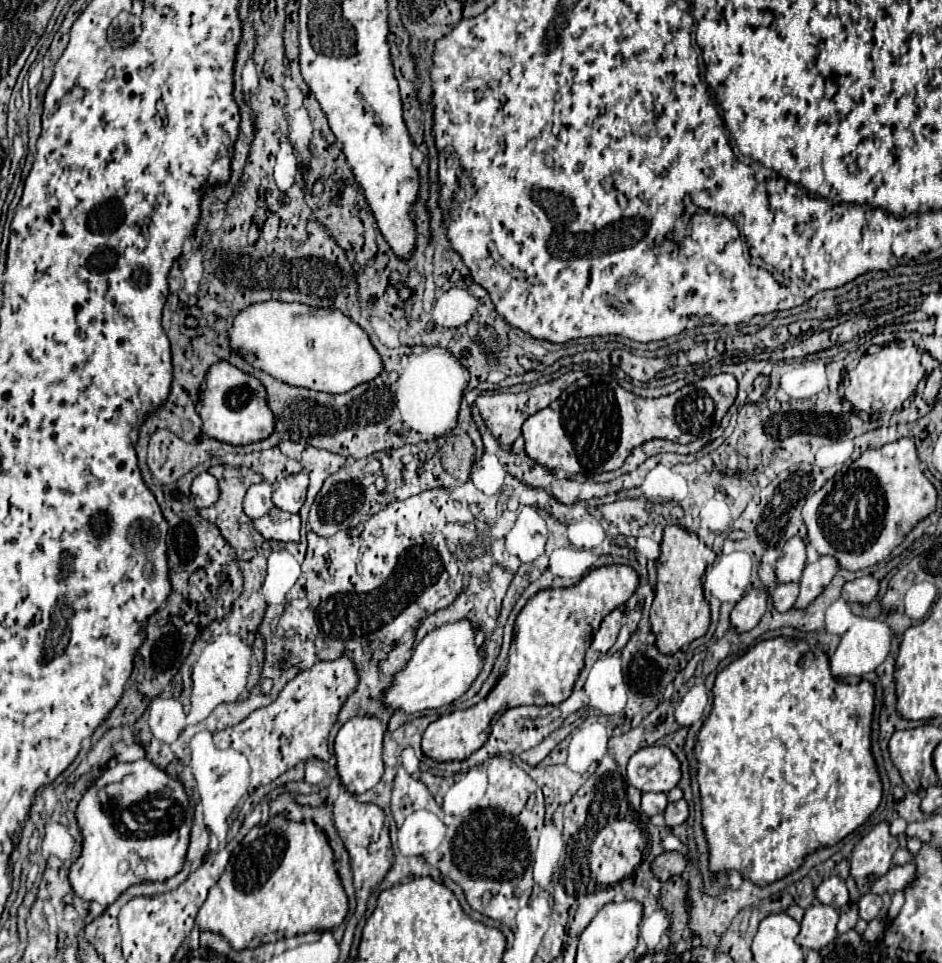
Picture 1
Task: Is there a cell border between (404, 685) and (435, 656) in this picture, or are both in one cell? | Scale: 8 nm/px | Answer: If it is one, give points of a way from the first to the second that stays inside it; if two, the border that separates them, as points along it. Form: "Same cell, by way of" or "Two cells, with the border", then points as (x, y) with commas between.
Same cell, by way of (420, 673)

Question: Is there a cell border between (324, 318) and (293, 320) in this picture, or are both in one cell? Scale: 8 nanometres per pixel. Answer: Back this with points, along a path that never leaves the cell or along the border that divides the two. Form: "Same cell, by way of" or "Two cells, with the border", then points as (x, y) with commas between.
Same cell, by way of (309, 326)

